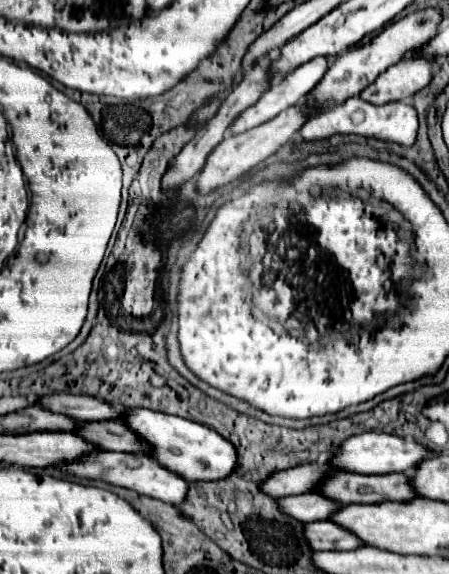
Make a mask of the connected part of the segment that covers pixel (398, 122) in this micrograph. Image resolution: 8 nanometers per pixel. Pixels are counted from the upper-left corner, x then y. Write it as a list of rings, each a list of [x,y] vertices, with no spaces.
[[[357,95],[357,97],[349,97],[345,103],[335,105],[333,109],[313,117],[299,131],[299,135],[305,141],[313,141],[313,139],[331,137],[335,133],[345,133],[345,135],[377,137],[377,139],[391,141],[391,143],[401,143],[401,145],[413,145],[415,139],[417,139],[417,131],[419,131],[419,121],[417,121],[417,111],[415,111],[413,105],[407,105],[403,101],[385,103],[385,105],[373,105],[373,103],[367,103],[365,99],[361,99]]]

